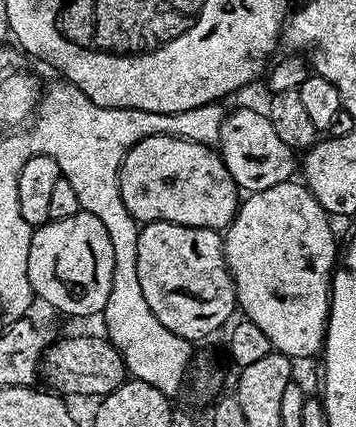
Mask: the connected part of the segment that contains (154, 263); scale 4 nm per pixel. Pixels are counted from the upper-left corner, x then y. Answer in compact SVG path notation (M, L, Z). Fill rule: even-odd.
M177 223L143 224L140 227L140 236L138 237L138 282L142 284L142 293L146 296L146 305L150 305L154 317L158 317L158 321L162 321L162 325L166 325L166 329L170 329L170 333L189 341L197 341L196 339L204 339L207 335L214 334L224 322L227 324L233 318L233 316L231 317L232 311L237 310L236 286L224 260L224 240L221 232L211 227L187 227Z

